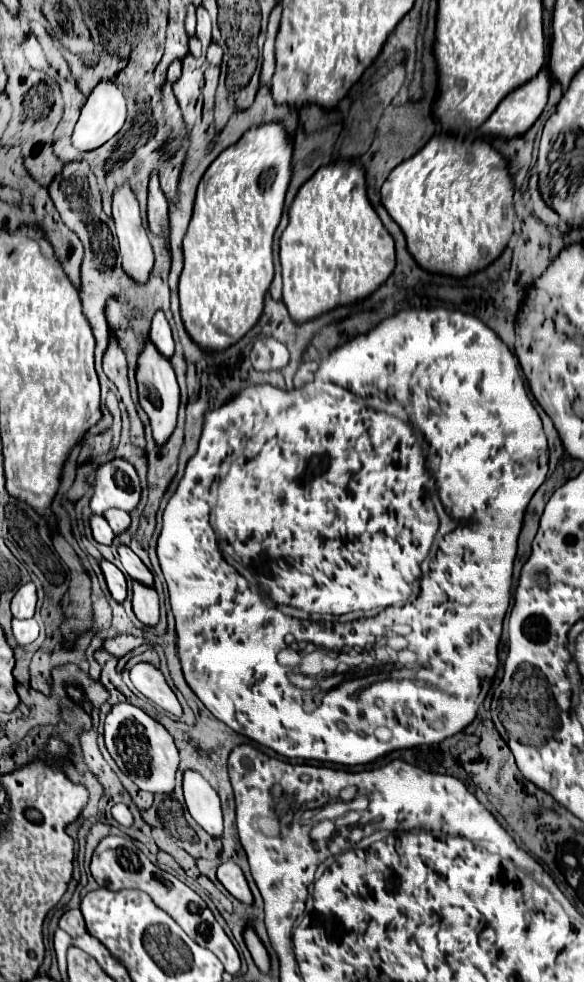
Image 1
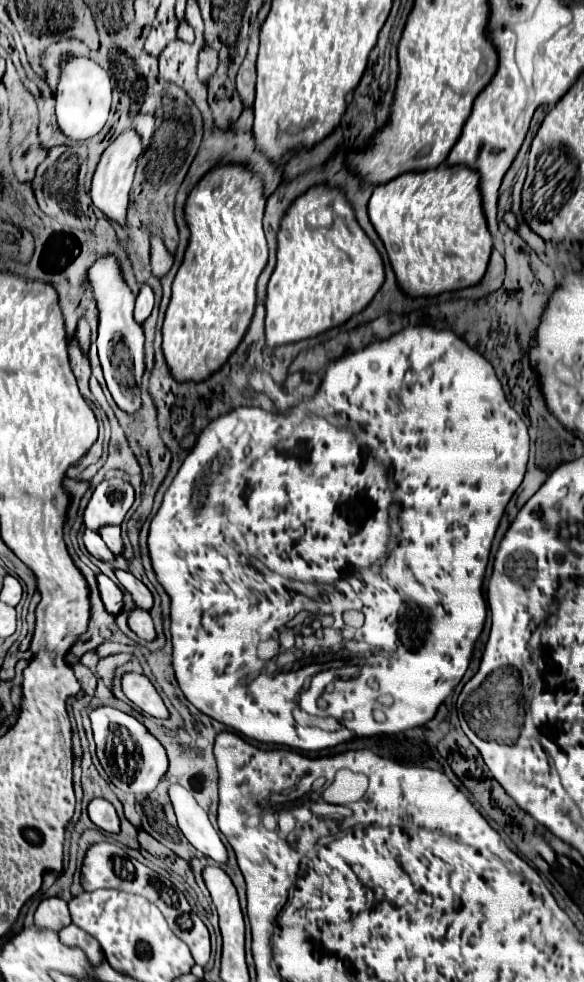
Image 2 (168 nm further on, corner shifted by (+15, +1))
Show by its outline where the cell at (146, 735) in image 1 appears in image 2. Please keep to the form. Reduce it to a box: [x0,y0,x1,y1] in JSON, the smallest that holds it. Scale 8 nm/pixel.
[90,706,168,794]

